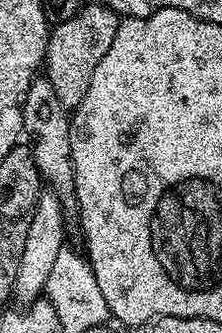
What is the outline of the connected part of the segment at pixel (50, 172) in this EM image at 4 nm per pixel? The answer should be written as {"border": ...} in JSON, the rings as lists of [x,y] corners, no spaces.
{"border":[[[37,76],[33,84],[29,84],[23,105],[23,134],[31,137],[29,145],[37,164],[37,172],[40,179],[50,184],[59,195],[64,215],[78,215],[79,201],[75,195],[75,165],[71,147],[71,114],[68,107],[61,104],[57,92],[53,92],[53,84],[49,84],[46,76]]]}

